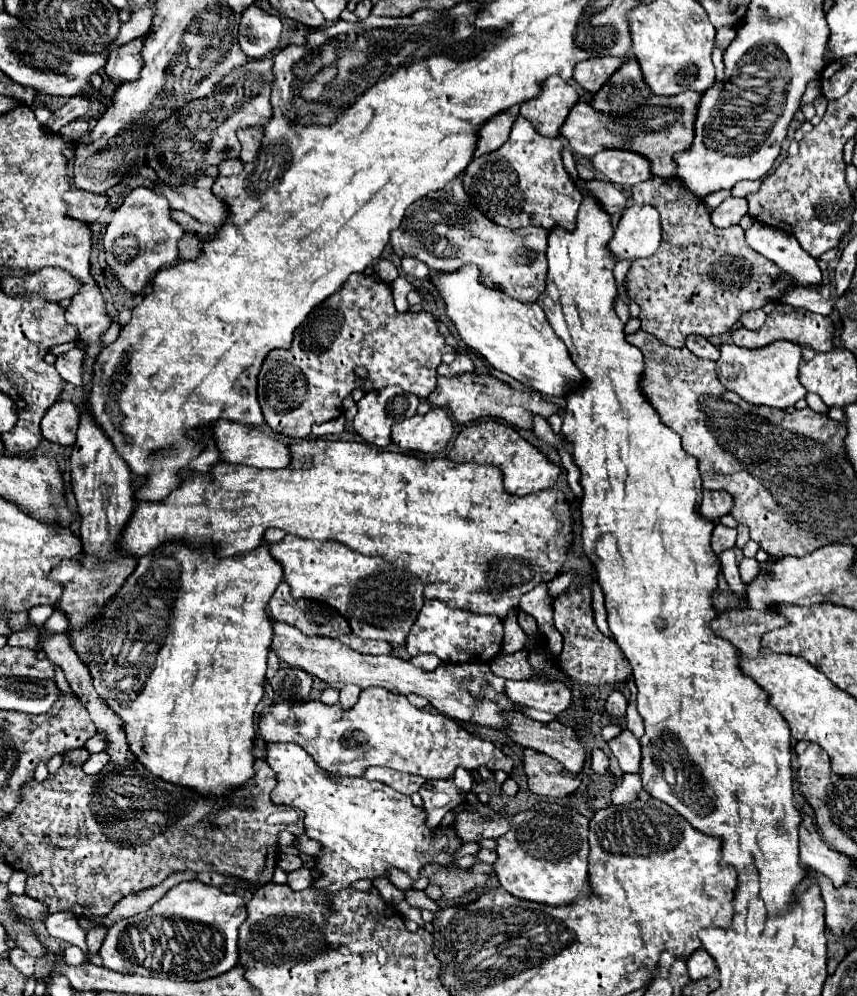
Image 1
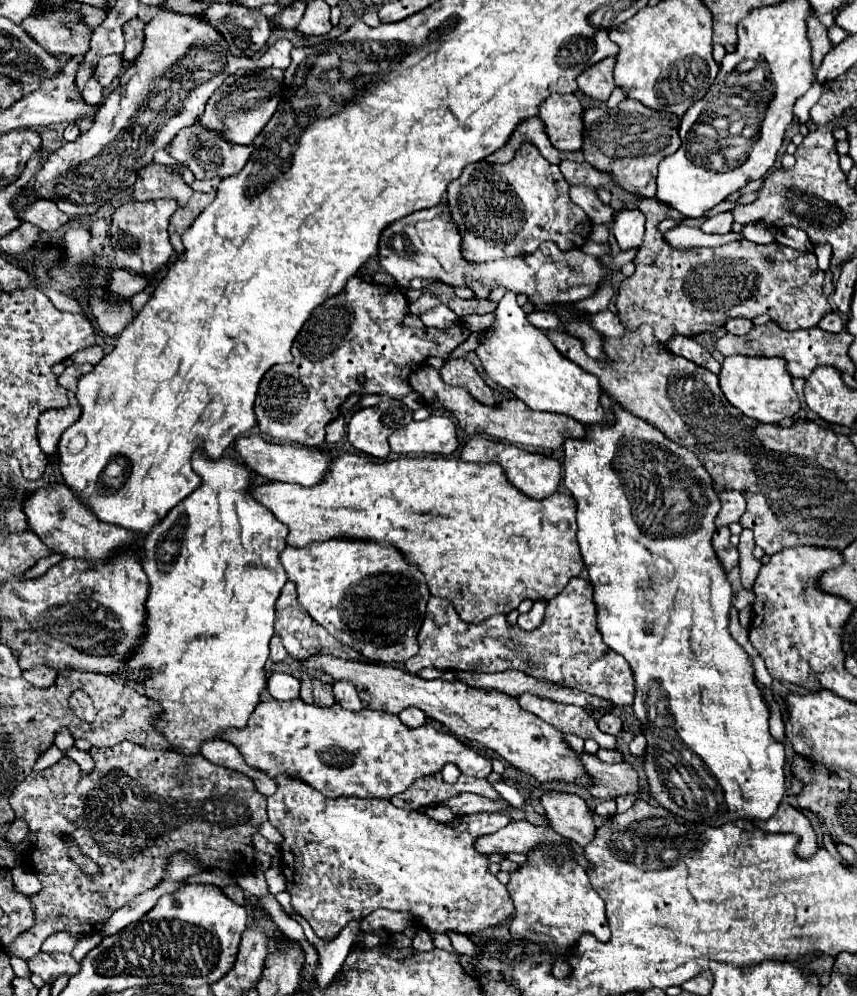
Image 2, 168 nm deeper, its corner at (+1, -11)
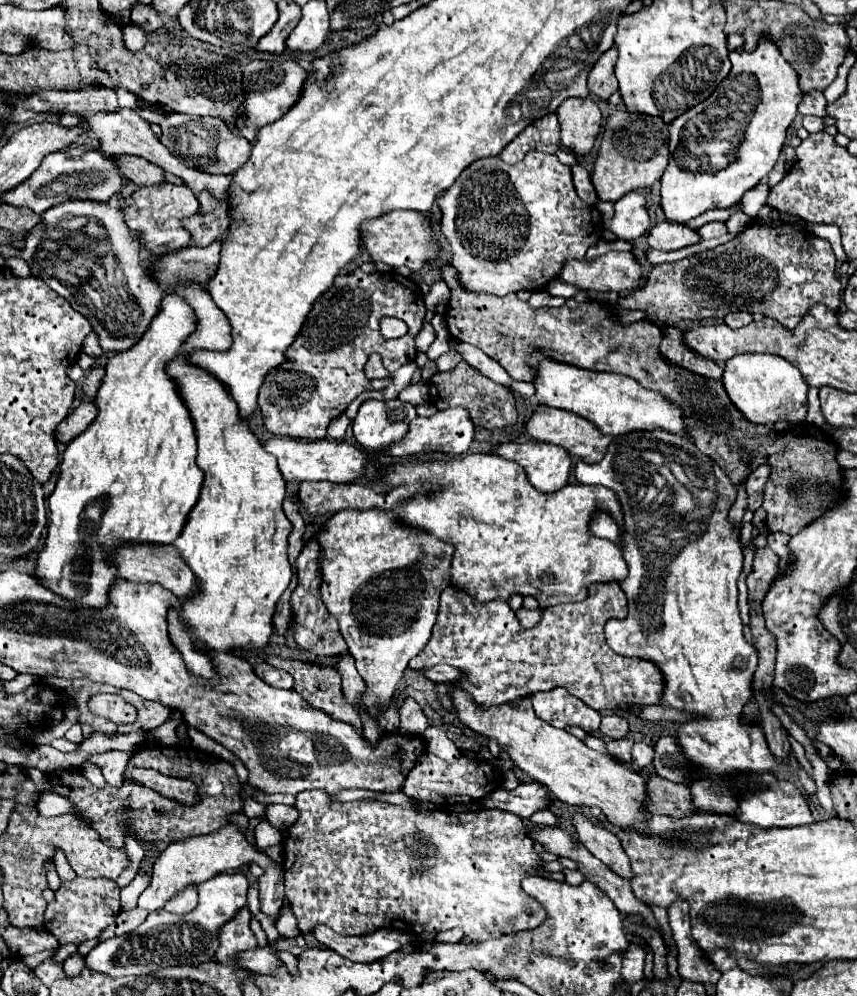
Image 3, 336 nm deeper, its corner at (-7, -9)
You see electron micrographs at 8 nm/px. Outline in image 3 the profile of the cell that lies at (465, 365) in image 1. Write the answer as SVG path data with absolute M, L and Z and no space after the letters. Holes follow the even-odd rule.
M464 360L454 370L434 374L428 380L428 386L430 386L430 402L438 410L462 406L464 410L468 410L474 426L494 430L494 428L502 428L502 426L512 426L518 420L518 410L516 410L516 400L514 400L512 390L482 376L478 370L470 368L470 364Z

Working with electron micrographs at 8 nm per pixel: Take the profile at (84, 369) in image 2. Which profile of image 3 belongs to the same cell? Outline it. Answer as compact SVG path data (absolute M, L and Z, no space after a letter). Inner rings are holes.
M94 366L94 368L86 374L86 378L84 378L84 382L82 382L82 390L84 390L86 396L90 396L90 398L96 396L96 392L98 392L98 388L100 388L100 382L102 382L102 376L104 376L104 368L102 368L102 366Z

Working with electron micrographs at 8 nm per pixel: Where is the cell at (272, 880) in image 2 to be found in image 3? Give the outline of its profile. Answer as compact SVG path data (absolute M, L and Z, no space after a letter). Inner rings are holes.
M234 824L212 832L212 834L204 834L204 836L194 836L188 840L180 840L180 842L172 842L156 860L154 864L154 874L152 874L152 882L150 886L140 894L138 898L138 908L146 910L146 912L154 912L166 906L168 898L174 898L174 894L178 890L186 890L186 886L198 886L202 882L206 882L208 878L214 878L216 874L228 872L228 870L236 870L242 868L248 862L256 862L260 868L270 868L278 866L276 860L272 860L270 856L260 854L254 849L252 844L246 842L244 834L238 832L238 828Z

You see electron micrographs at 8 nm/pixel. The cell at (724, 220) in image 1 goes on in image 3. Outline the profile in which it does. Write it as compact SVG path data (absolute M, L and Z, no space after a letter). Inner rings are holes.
M710 222L710 224L702 226L702 228L698 228L698 234L700 234L700 238L704 238L704 240L718 238L718 236L722 236L722 234L726 234L726 232L728 232L728 228L726 228L724 222Z

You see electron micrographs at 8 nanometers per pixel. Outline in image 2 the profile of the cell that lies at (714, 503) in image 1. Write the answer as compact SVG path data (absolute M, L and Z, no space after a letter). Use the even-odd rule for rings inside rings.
M728 490L728 492L720 492L720 500L722 500L722 510L716 516L716 526L728 526L732 522L738 522L746 510L744 494L736 490Z

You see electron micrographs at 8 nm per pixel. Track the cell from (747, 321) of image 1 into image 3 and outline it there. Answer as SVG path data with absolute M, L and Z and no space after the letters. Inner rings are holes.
M732 312L732 314L728 314L724 318L724 322L728 326L732 326L732 328L744 328L744 326L748 326L752 322L752 314L748 314L748 312Z

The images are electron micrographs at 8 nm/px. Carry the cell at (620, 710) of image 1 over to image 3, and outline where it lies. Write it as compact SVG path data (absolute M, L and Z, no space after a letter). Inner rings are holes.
M608 714L602 718L602 726L600 726L600 732L604 736L610 736L614 740L620 740L628 734L628 720L620 714Z

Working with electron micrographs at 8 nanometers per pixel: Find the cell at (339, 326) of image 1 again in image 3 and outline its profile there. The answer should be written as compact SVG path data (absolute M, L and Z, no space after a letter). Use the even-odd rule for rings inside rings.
M360 268L340 274L334 280L334 286L326 294L322 294L322 298L316 300L316 304L310 310L296 342L286 350L288 362L270 370L264 378L264 384L262 384L260 394L258 394L258 406L262 410L264 428L270 430L272 434L278 434L278 436L290 436L290 438L302 438L302 440L326 438L328 424L334 418L338 418L358 394L362 394L364 390L374 390L374 386L370 386L368 382L376 382L376 390L390 386L390 378L368 380L364 376L364 366L366 366L368 356L372 352L378 352L382 356L384 368L390 374L394 374L394 370L398 370L400 366L404 366L406 362L412 362L416 358L418 350L416 350L414 338L422 330L424 316L426 316L426 306L424 306L422 290L410 278L400 276L396 272L366 274ZM384 316L402 318L410 328L408 334L398 338L398 340L384 340L380 334L380 320Z

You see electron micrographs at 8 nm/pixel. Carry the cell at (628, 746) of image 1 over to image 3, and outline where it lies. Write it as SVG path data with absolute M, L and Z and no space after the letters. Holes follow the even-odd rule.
M554 688L548 692L532 694L532 706L538 718L544 722L556 726L556 728L568 728L568 726L580 726L582 730L590 734L598 734L600 728L600 712L586 706L580 698L574 698L562 688Z

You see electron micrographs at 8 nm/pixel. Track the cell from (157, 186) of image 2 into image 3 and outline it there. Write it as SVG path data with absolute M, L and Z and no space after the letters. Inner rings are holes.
M118 156L120 172L136 186L160 186L166 182L164 170L140 156Z

